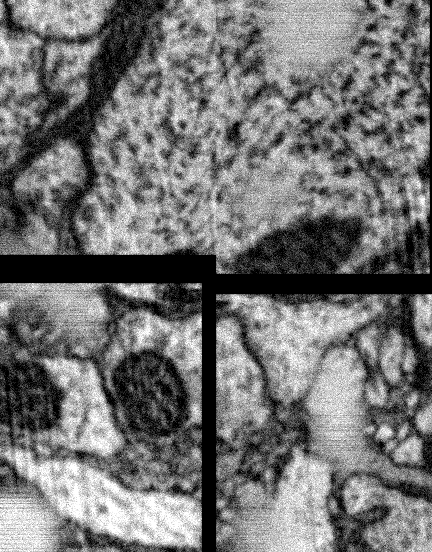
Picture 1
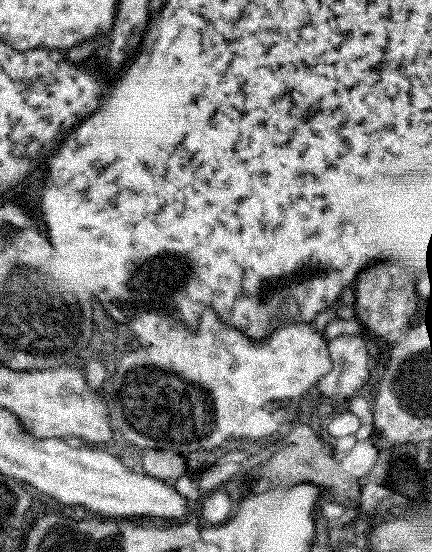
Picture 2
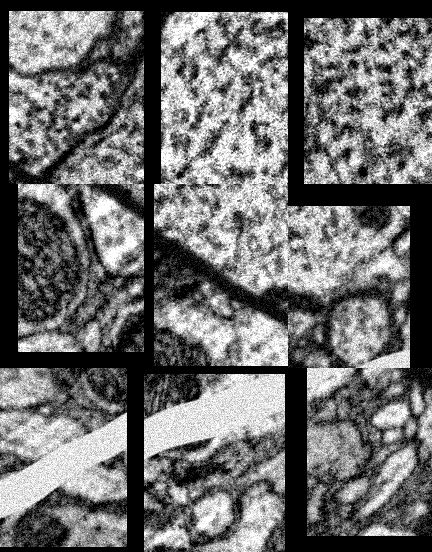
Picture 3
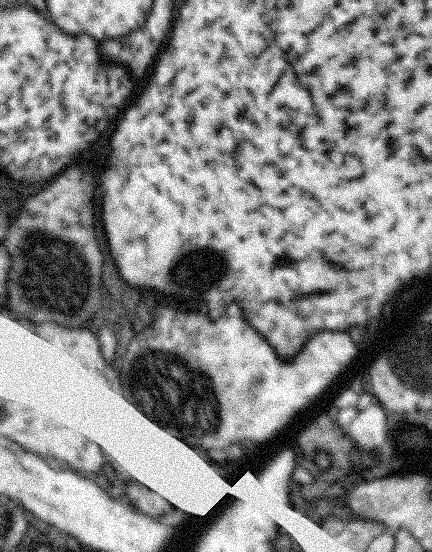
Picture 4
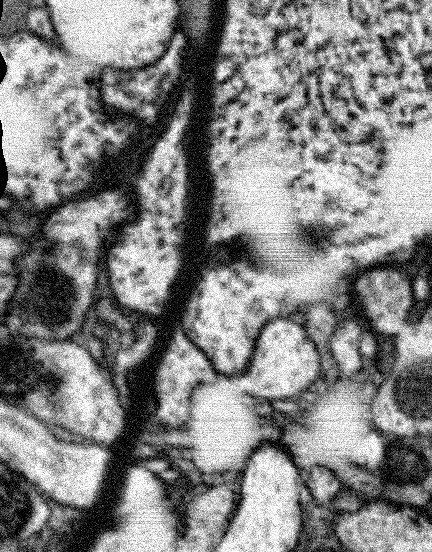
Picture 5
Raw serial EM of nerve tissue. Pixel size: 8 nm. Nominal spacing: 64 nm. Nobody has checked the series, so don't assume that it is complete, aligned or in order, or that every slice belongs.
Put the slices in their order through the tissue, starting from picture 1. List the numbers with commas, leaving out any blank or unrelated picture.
1, 5, 4, 2, 3

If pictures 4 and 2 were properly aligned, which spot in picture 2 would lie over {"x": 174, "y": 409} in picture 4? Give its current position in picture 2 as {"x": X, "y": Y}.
{"x": 167, "y": 416}

